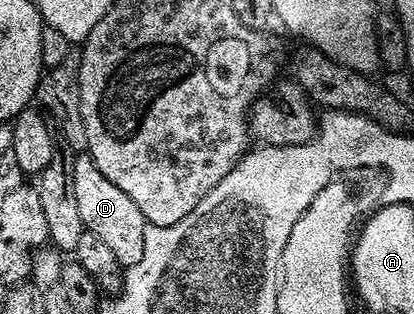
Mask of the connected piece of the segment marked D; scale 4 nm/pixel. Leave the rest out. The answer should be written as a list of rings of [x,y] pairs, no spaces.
[[[79,154],[74,157],[75,164],[70,165],[73,174],[73,191],[77,198],[77,207],[81,214],[81,222],[86,231],[97,234],[101,242],[106,242],[117,262],[124,269],[131,268],[137,262],[141,262],[141,254],[145,254],[145,230],[149,227],[147,220],[137,210],[137,202],[124,194],[93,162],[93,158],[86,154]]]

